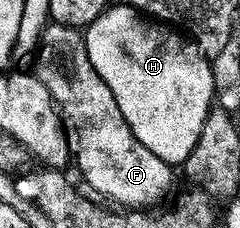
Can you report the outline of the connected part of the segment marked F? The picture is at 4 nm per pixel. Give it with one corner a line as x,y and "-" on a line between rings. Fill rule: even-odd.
57,23
49,27
50,33
42,37
32,73
61,108
63,105
70,109
74,105
74,117
82,124
78,133
78,169
83,179
96,192
119,201
114,202
119,206
157,206
157,201
170,189
171,166
164,159
152,155
152,151
148,151
148,147
134,137
132,127
128,127
116,103
116,95
112,95
108,83
100,79
88,59
83,34
77,28

